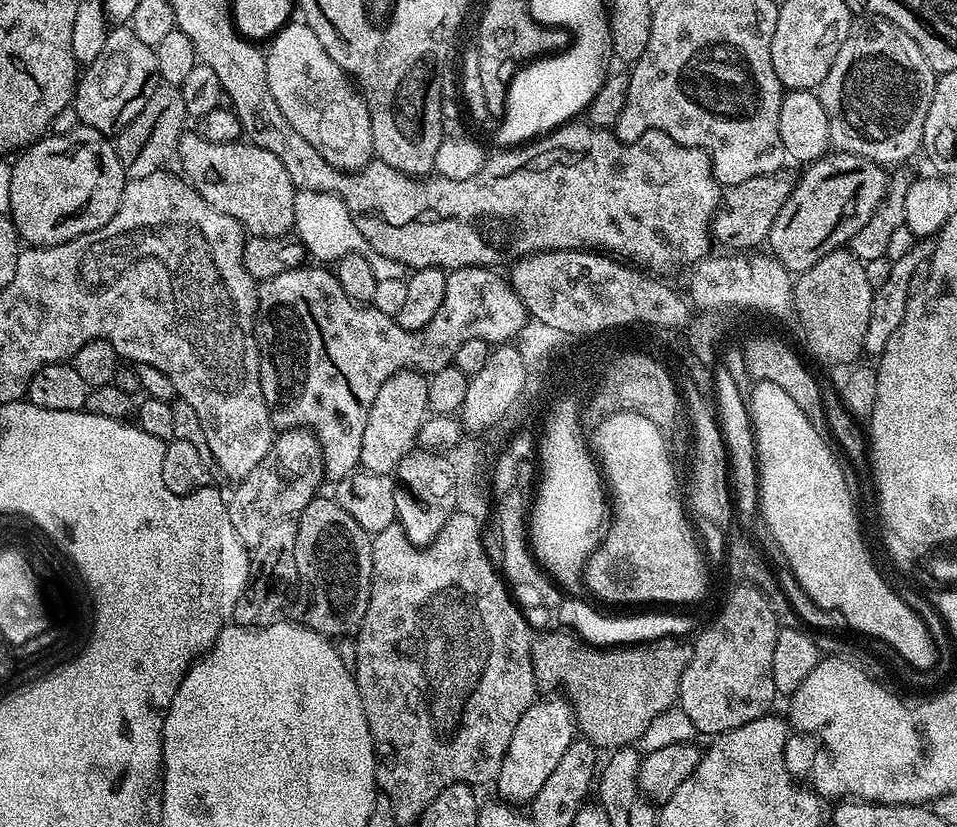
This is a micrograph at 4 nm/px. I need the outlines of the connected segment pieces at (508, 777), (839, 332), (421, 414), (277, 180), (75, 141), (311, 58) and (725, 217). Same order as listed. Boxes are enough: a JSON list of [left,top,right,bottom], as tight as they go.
[[494,698,577,806],[794,250,874,365],[360,370,429,475],[179,134,298,237],[10,126,126,248],[264,22,374,173],[710,171,793,250]]

